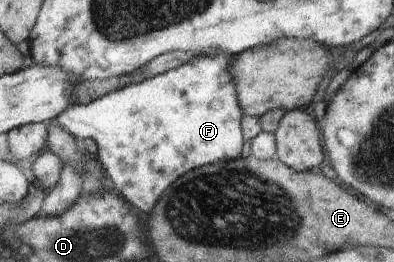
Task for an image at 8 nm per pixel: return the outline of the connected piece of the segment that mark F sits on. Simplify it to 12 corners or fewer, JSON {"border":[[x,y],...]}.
{"border":[[208,52],[54,121],[92,139],[112,189],[151,212],[176,177],[245,143]]}

